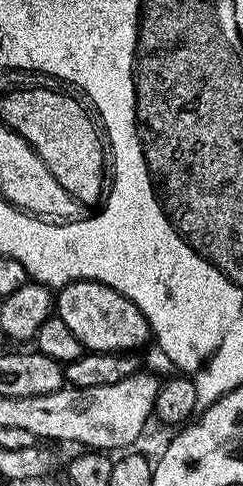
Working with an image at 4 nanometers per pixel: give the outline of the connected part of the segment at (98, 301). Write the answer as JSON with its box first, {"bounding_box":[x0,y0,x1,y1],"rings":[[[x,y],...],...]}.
{"bounding_box":[53,281,153,353],"rings":[[[71,281],[62,286],[54,298],[53,309],[65,327],[77,335],[84,350],[92,353],[131,353],[153,337],[151,326],[141,310],[128,297],[100,281]]]}

